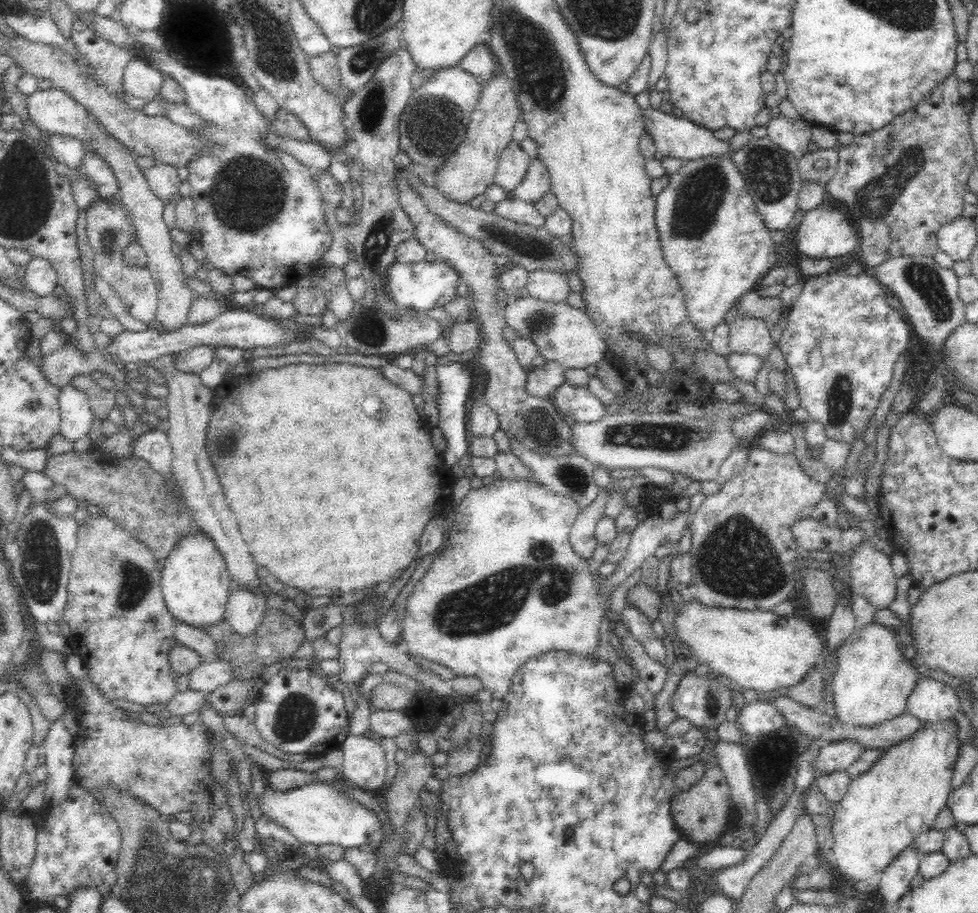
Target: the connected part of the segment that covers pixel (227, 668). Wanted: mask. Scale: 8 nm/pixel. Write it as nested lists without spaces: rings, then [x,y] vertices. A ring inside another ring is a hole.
[[[215,658],[201,663],[188,673],[190,689],[210,694],[219,686],[234,680],[230,661]]]

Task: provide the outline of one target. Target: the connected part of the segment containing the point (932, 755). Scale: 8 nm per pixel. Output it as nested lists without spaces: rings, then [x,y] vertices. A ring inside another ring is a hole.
[[[952,717],[936,722],[921,721],[919,728],[914,736],[885,748],[866,772],[850,781],[846,796],[835,805],[834,818],[831,820],[834,840],[831,850],[840,873],[858,884],[884,872],[900,852],[913,844],[916,836],[933,829],[938,813],[947,806],[948,795],[952,792],[952,775],[961,747],[957,735],[958,724]]]

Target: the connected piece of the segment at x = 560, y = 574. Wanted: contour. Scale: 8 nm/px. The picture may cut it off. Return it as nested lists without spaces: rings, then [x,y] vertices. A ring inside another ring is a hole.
[[[500,478],[494,480],[488,486],[482,486],[478,489],[470,489],[470,492],[460,501],[456,507],[454,520],[448,536],[448,544],[446,548],[438,551],[433,556],[433,561],[424,576],[415,584],[413,592],[407,598],[406,614],[404,621],[401,624],[400,636],[398,643],[406,648],[406,654],[420,655],[428,660],[438,662],[448,668],[452,669],[455,676],[476,676],[483,684],[483,688],[491,692],[494,698],[502,700],[508,689],[510,688],[511,678],[515,672],[523,666],[527,660],[542,654],[543,652],[550,652],[555,650],[574,651],[576,655],[582,657],[592,655],[595,651],[599,634],[598,628],[602,620],[606,619],[607,604],[610,603],[612,592],[623,584],[628,576],[632,574],[637,568],[641,568],[642,563],[648,556],[654,558],[654,553],[659,546],[664,544],[677,544],[682,536],[682,530],[686,528],[686,524],[690,522],[688,513],[677,511],[670,520],[662,520],[658,516],[649,516],[642,522],[637,524],[637,527],[631,533],[630,542],[628,544],[628,551],[626,556],[618,563],[618,568],[606,576],[600,577],[596,575],[589,563],[578,557],[570,545],[569,534],[572,525],[578,520],[578,516],[582,512],[577,504],[569,497],[563,494],[558,494],[550,490],[545,485],[540,485],[538,482],[516,481],[513,479]]]

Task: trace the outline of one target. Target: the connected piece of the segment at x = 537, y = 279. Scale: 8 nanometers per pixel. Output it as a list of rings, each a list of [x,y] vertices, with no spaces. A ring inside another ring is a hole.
[[[553,270],[530,271],[525,289],[534,298],[550,302],[565,302],[570,294],[566,276]]]

